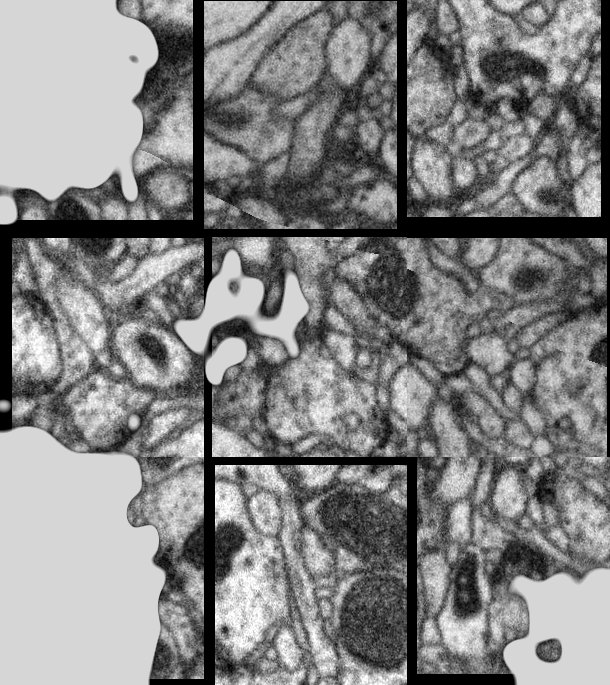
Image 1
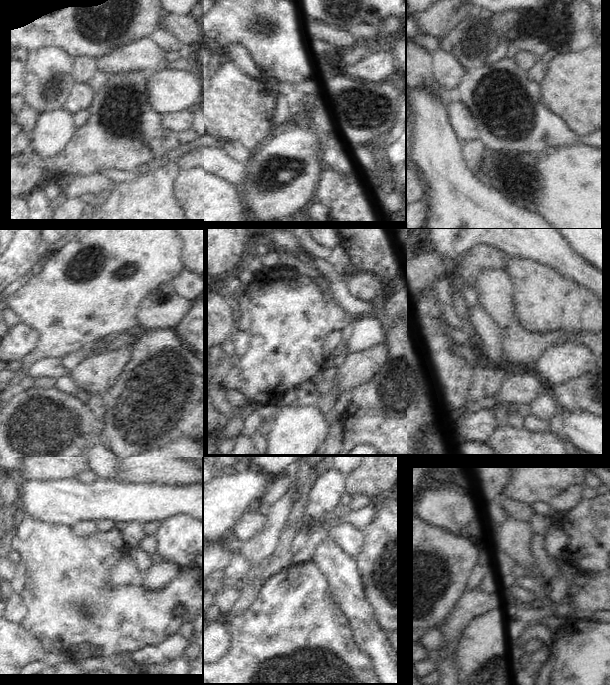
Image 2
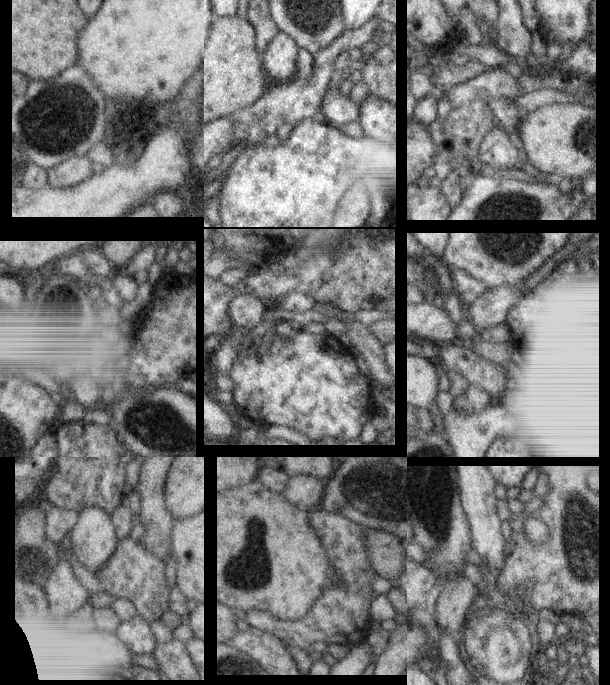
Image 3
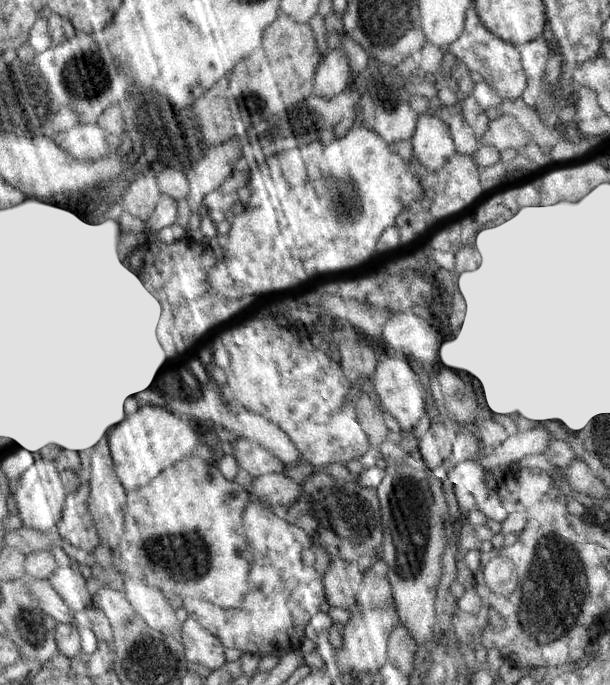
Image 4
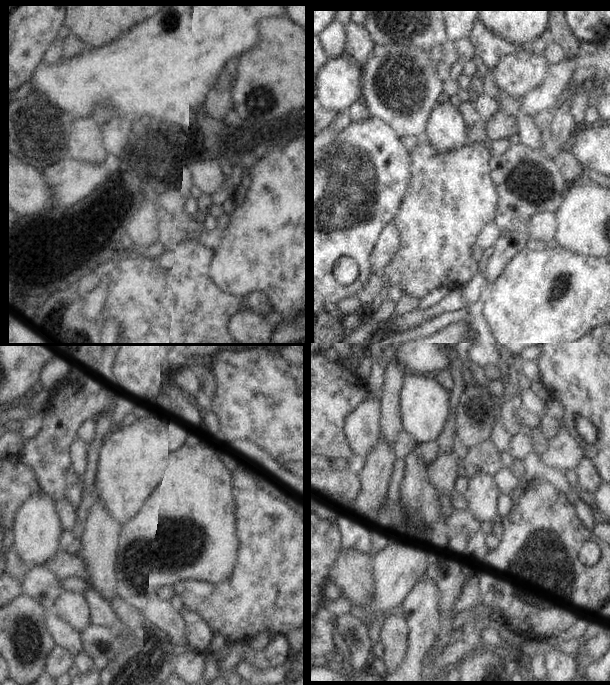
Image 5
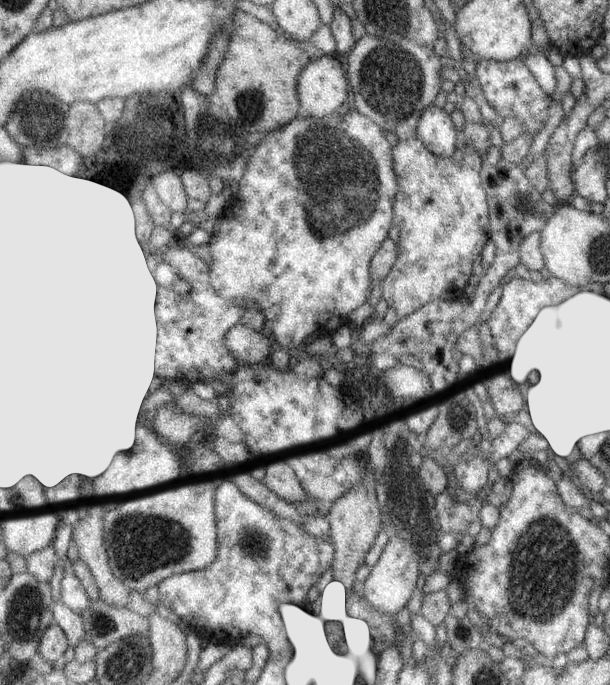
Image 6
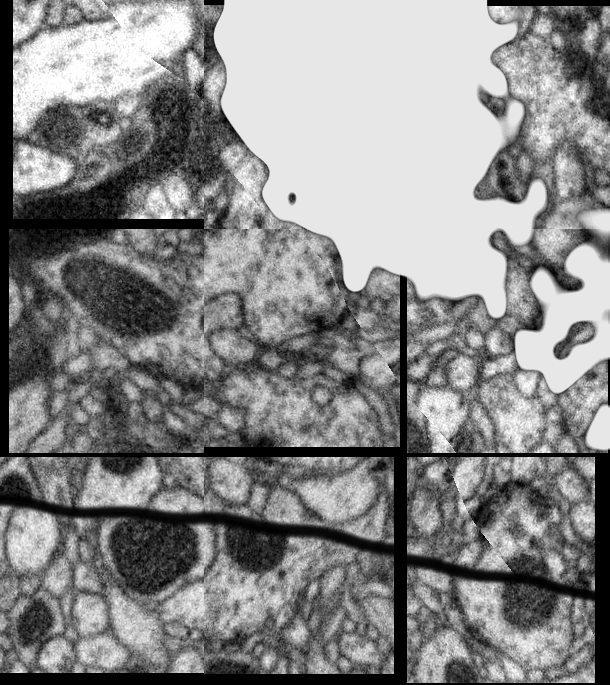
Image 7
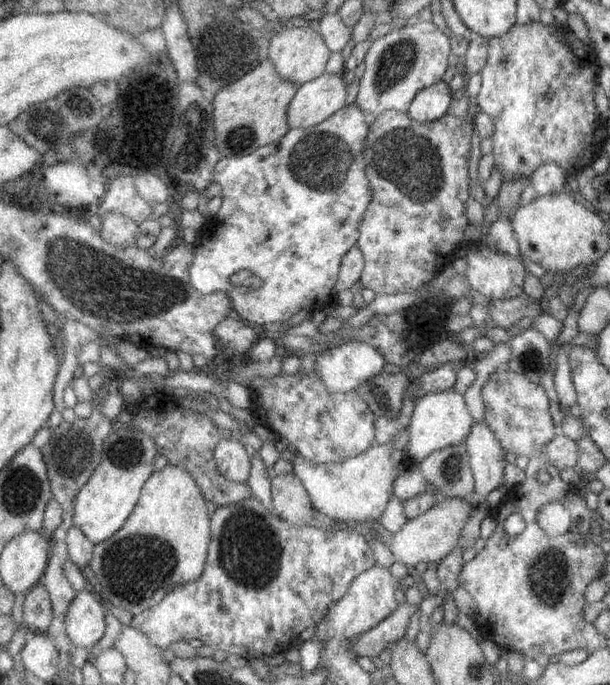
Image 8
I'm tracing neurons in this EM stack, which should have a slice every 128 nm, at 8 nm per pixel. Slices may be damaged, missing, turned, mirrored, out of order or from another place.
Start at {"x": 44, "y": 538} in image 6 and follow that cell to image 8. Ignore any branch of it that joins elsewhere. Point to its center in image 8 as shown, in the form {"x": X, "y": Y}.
{"x": 25, "y": 561}

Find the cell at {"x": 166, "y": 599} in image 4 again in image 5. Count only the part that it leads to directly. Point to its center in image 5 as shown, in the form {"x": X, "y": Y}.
{"x": 162, "y": 613}

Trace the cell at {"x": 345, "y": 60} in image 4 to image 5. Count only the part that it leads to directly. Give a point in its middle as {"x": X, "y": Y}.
{"x": 341, "y": 83}

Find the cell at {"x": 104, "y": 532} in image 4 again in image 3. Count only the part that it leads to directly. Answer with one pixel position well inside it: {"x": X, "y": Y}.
{"x": 156, "y": 514}

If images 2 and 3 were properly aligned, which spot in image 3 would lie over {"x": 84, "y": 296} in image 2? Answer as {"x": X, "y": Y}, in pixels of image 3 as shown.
{"x": 283, "y": 566}

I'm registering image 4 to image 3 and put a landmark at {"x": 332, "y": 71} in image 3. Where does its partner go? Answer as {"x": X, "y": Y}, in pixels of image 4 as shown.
{"x": 393, "y": 89}

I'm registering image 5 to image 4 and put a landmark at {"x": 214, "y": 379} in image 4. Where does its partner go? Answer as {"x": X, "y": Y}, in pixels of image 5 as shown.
{"x": 203, "y": 401}

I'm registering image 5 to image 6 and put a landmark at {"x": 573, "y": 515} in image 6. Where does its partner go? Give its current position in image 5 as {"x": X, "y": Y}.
{"x": 575, "y": 530}

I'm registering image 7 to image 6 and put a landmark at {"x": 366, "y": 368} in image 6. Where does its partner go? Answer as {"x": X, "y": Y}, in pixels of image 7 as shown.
{"x": 368, "y": 355}

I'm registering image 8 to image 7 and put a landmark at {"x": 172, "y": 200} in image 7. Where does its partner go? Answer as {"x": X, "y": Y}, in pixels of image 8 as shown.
{"x": 153, "y": 193}

